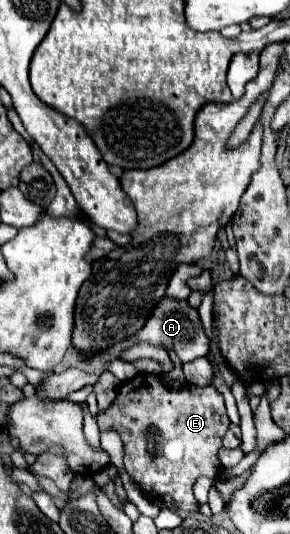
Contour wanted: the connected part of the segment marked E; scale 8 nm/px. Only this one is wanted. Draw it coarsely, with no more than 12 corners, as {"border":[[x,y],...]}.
{"border":[[124,382],[96,422],[150,498],[198,512],[230,420],[214,386]]}

